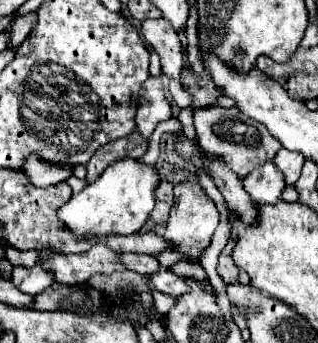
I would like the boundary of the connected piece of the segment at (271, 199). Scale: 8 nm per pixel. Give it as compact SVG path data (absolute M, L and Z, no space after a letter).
M267 161L265 165L251 171L243 179L243 187L253 197L255 203L273 205L281 199L281 193L285 189L285 181L283 181L281 171L277 171L277 167L271 165L271 161Z

